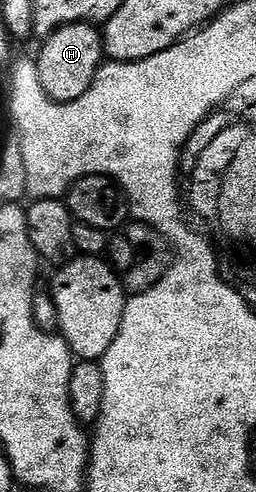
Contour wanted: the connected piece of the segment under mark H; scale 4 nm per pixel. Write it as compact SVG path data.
M67 23L66 26L59 27L54 34L47 36L41 43L44 44L40 47L40 56L35 56L34 62L42 89L55 103L78 101L78 97L82 97L82 93L86 93L86 89L90 89L98 69L105 62L104 40L101 32L90 23Z

